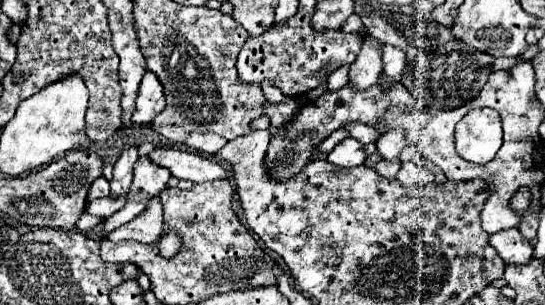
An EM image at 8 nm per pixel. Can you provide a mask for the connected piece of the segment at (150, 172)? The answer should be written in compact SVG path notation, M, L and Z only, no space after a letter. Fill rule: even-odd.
M140 156L134 166L134 180L128 192L126 206L118 214L112 214L110 218L104 220L104 232L110 234L122 224L128 224L132 218L140 216L146 210L148 202L168 188L168 178L170 178L168 170L148 162L146 156Z

